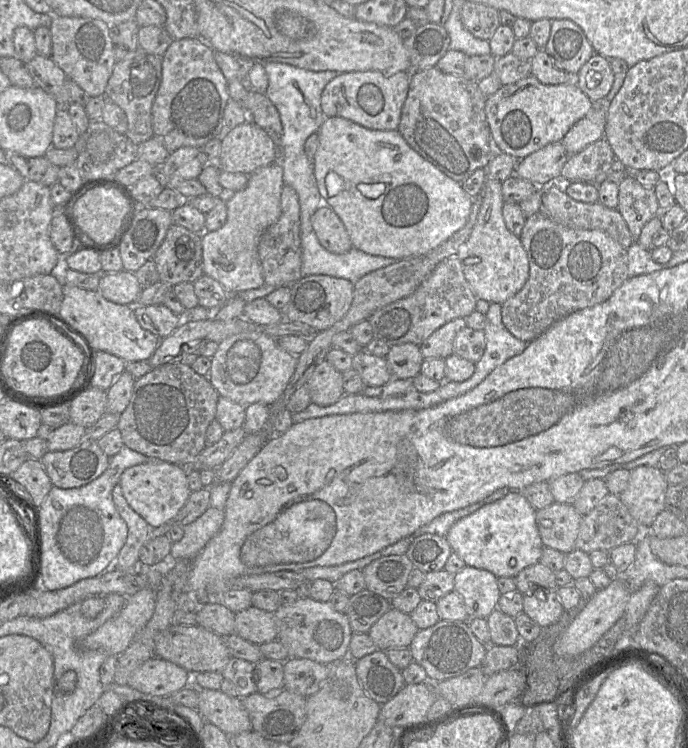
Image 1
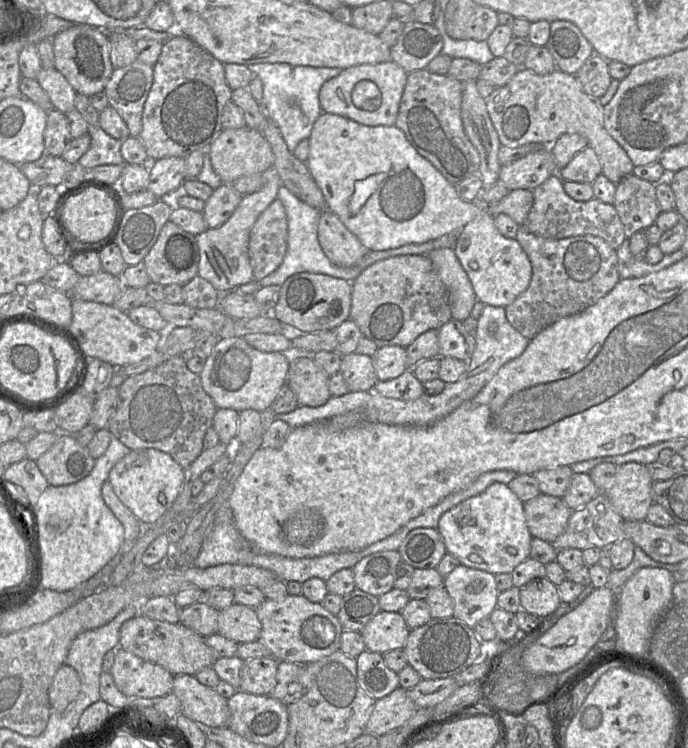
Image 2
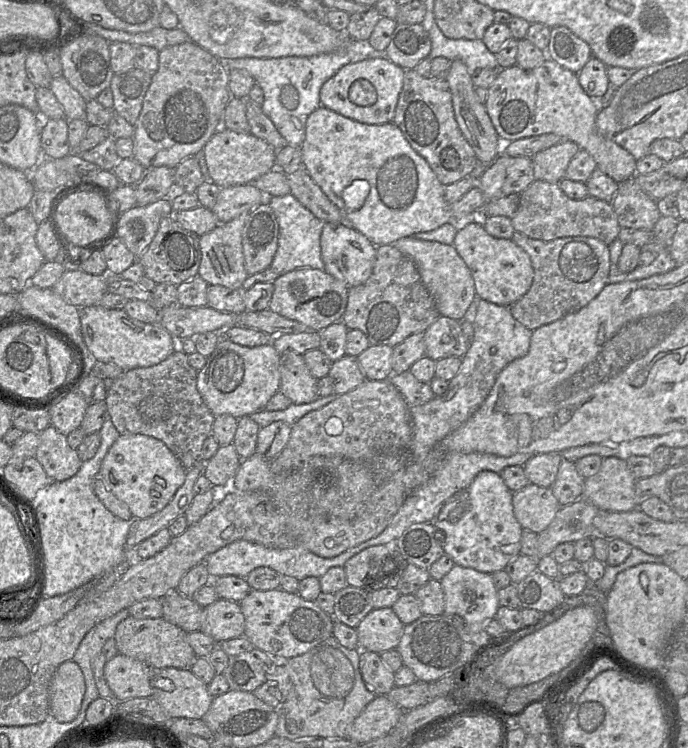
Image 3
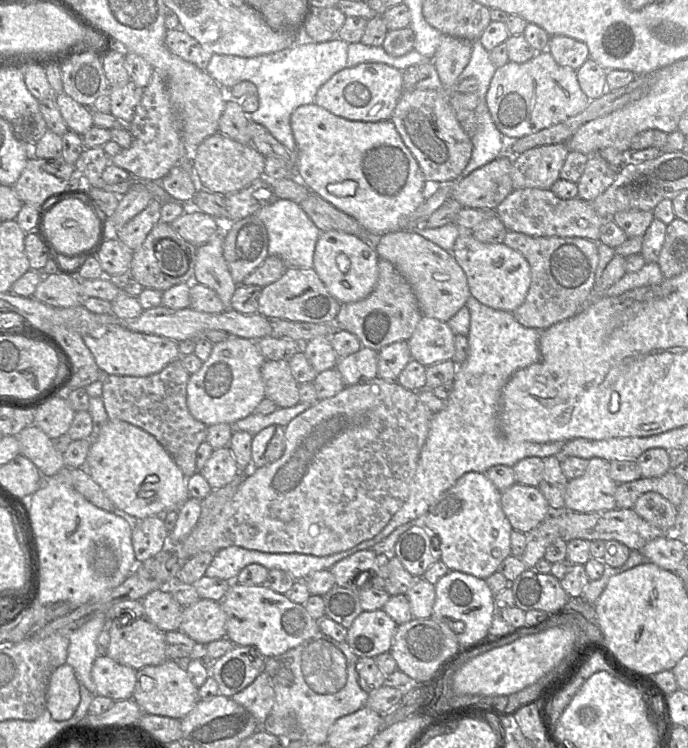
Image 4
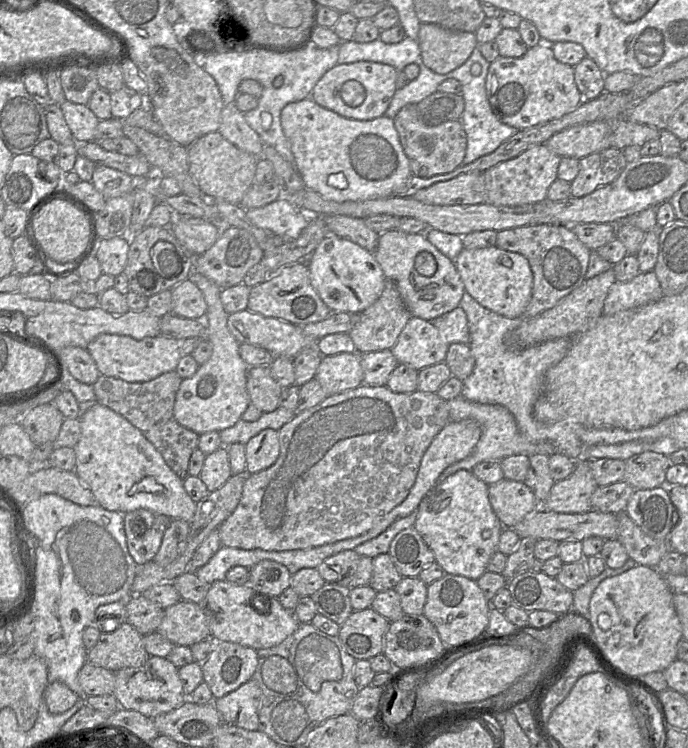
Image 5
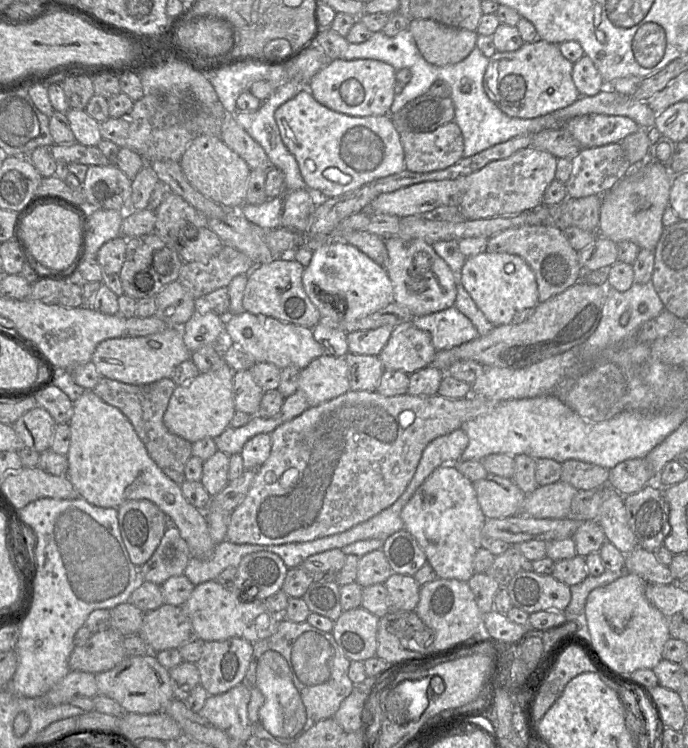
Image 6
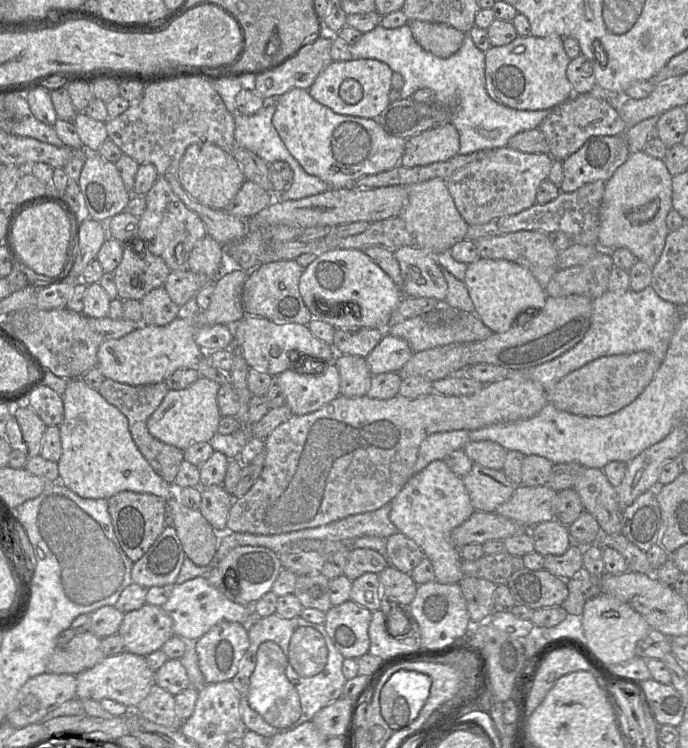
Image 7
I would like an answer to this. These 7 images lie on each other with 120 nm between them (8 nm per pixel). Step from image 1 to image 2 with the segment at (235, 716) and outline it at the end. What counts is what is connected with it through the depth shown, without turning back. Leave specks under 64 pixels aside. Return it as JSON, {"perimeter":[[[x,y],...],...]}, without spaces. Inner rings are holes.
{"perimeter":[[[174,675],[172,693],[181,702],[181,713],[196,723],[208,727],[229,725],[228,699],[215,688],[200,683],[194,675]]]}

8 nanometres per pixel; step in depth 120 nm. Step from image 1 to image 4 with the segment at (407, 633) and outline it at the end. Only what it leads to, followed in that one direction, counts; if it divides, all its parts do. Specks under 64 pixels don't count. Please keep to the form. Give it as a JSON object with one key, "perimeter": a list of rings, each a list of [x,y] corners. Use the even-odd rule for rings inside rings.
{"perimeter":[[[383,610],[362,611],[347,629],[346,643],[358,657],[376,657],[389,652],[398,624]]]}

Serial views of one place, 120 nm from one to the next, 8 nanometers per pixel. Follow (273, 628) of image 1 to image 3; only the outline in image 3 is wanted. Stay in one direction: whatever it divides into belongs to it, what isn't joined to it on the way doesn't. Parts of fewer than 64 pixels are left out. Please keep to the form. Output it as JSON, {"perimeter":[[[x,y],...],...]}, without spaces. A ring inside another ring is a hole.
{"perimeter":[[[219,598],[202,610],[202,624],[199,631],[211,636],[217,643],[243,636],[244,628],[245,618],[238,602]]]}

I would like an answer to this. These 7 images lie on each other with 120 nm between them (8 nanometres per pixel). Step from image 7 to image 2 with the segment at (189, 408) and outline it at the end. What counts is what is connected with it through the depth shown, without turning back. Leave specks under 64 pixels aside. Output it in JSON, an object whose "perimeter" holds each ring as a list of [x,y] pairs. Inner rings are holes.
{"perimeter":[[[242,336],[219,338],[212,353],[205,361],[199,374],[202,387],[212,398],[217,408],[232,408],[241,412],[254,409],[261,413],[269,410],[283,390],[290,366],[290,354],[284,352],[264,352],[252,347]]]}

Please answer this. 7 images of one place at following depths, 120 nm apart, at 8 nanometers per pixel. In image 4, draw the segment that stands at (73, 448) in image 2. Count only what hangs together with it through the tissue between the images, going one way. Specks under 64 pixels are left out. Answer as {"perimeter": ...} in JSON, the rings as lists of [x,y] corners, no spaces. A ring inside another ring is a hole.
{"perimeter":[[[30,425],[22,429],[16,436],[20,444],[20,454],[30,459],[44,478],[50,478],[64,467],[63,453],[57,451],[40,428]]]}

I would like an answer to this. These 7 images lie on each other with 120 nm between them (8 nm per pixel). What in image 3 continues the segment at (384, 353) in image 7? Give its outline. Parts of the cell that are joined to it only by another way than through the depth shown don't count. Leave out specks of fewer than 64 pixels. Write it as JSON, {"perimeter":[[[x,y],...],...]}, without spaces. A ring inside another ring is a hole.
{"perimeter":[[[439,316],[424,331],[425,356],[434,361],[443,358],[462,358],[469,349],[460,321]]]}

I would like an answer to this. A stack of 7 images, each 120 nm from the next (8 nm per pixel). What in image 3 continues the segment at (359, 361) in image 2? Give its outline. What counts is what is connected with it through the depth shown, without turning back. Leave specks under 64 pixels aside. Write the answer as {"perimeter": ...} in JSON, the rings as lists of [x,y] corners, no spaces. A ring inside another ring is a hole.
{"perimeter":[[[349,355],[334,361],[328,376],[333,381],[334,393],[337,395],[342,395],[355,389],[366,380],[357,356]]]}

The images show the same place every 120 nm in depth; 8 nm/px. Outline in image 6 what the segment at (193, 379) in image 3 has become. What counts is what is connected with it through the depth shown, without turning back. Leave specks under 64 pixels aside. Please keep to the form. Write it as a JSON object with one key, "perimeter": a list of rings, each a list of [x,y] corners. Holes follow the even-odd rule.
{"perimeter":[[[101,377],[92,391],[106,403],[118,408],[129,419],[150,458],[167,477],[181,485],[186,480],[184,468],[192,456],[192,443],[171,433],[163,422],[164,413],[176,387],[171,378],[163,378],[147,385],[132,385]]]}

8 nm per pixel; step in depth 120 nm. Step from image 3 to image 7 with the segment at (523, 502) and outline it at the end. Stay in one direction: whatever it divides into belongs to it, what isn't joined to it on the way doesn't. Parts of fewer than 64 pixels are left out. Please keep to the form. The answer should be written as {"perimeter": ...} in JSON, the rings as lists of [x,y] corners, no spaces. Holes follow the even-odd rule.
{"perimeter":[[[473,465],[468,474],[462,477],[475,511],[493,513],[513,494],[515,485],[502,471]]]}

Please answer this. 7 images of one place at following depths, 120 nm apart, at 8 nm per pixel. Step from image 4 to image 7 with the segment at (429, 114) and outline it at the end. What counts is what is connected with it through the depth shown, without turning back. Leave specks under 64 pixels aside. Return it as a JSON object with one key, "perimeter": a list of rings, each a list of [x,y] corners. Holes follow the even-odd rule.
{"perimeter":[[[451,122],[423,131],[406,140],[400,165],[412,168],[445,162],[456,156],[460,135]]]}

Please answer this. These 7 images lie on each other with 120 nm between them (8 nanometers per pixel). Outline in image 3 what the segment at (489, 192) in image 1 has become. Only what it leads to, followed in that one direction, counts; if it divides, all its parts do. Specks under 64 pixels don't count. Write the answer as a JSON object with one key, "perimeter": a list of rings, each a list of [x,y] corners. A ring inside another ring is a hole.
{"perimeter":[[[453,60],[446,81],[451,91],[454,116],[461,133],[473,148],[479,164],[490,165],[500,155],[502,142],[484,103],[479,101],[466,65],[460,60]],[[471,222],[457,227],[453,246],[469,268],[474,280],[476,298],[510,307],[530,289],[534,271],[528,254],[512,239],[489,235],[481,222]]]}

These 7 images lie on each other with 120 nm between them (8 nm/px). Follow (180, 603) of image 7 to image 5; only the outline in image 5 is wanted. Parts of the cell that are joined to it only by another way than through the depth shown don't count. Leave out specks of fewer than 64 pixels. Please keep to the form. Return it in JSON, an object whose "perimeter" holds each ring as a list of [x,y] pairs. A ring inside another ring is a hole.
{"perimeter":[[[225,579],[211,583],[207,595],[198,603],[208,619],[210,638],[259,650],[278,645],[297,629],[299,621],[276,597],[253,600],[255,596],[257,592],[248,585],[234,584]]]}

